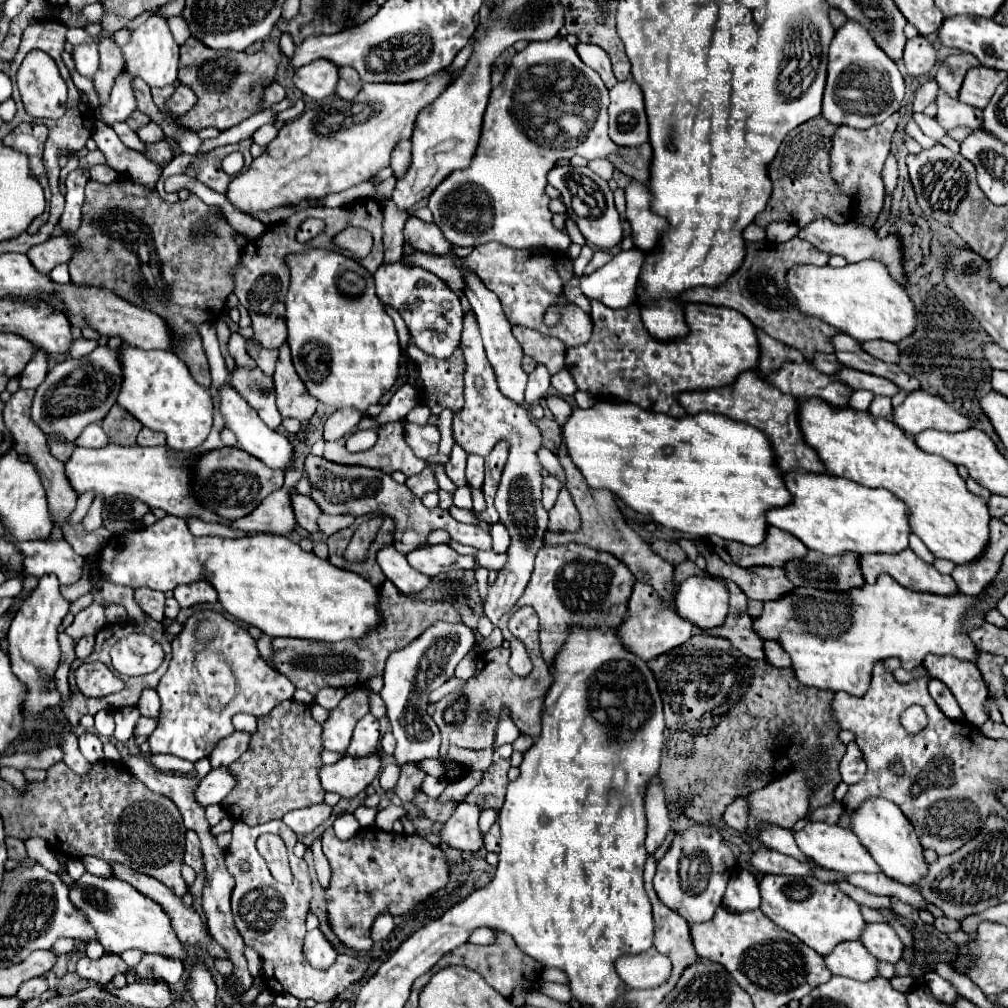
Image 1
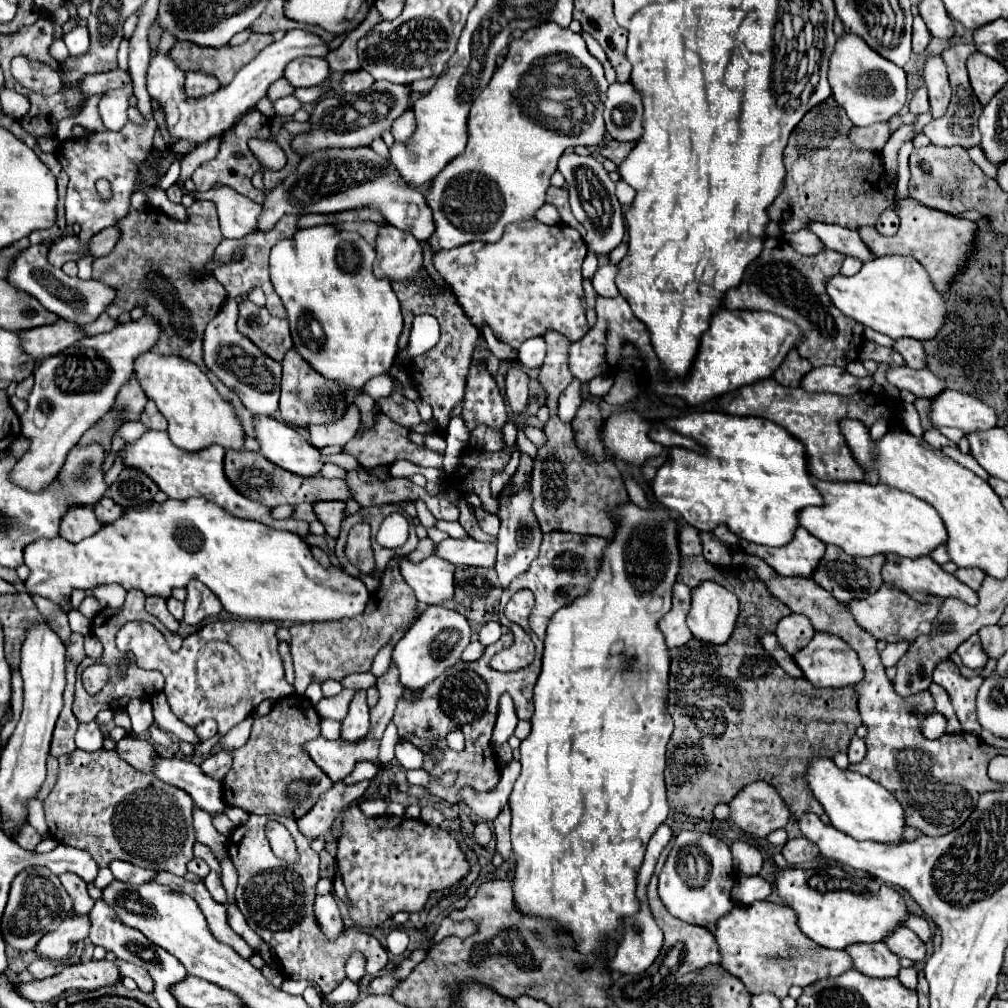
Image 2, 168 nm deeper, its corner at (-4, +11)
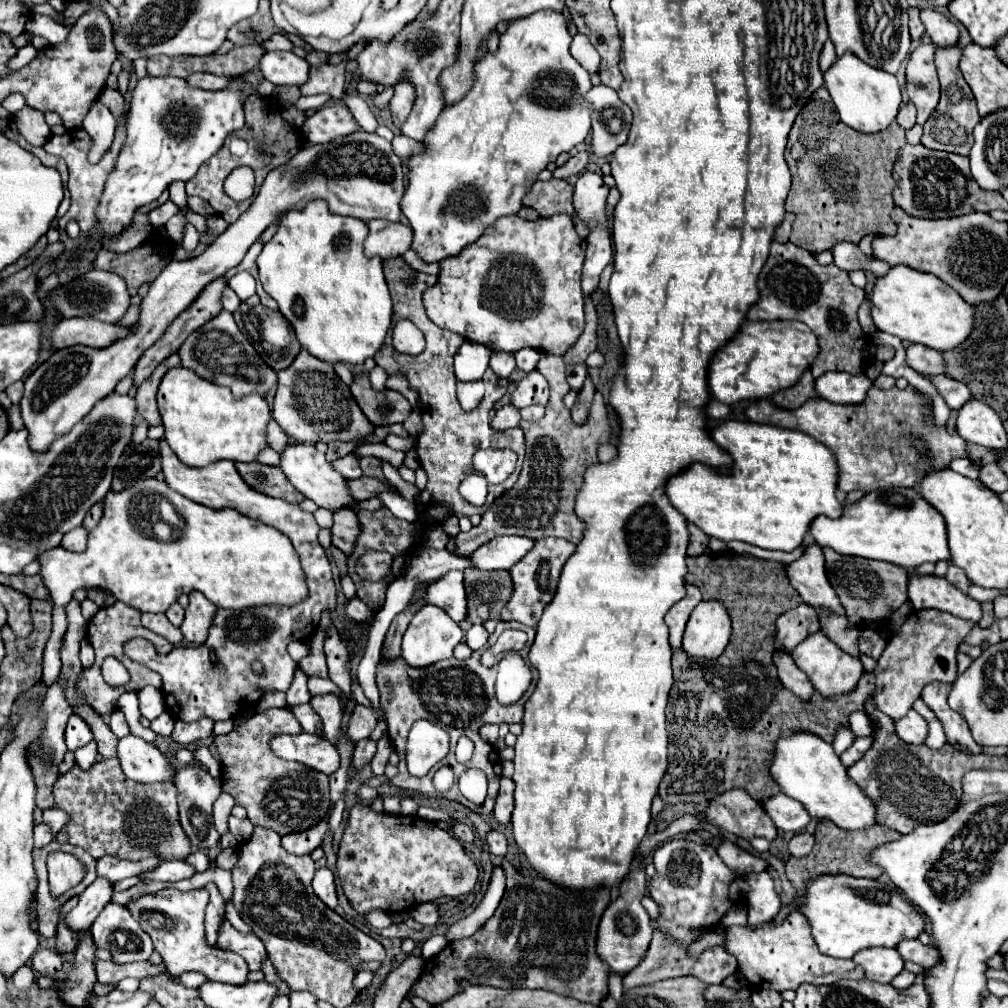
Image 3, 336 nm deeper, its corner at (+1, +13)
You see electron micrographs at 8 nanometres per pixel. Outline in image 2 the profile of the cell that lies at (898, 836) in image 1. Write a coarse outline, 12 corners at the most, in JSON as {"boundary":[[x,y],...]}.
{"boundary":[[833,760],[807,778],[831,824],[855,840],[905,840],[897,798]]}

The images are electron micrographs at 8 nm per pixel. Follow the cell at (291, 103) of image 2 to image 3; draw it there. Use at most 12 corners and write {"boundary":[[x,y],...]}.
{"boundary":[[328,94],[302,96],[300,110],[318,110],[332,98]]}

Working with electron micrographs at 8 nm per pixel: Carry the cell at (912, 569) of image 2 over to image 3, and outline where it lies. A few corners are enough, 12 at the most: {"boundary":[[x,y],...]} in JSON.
{"boundary":[[910,576],[916,610],[936,608],[970,622],[980,602],[944,578]]}

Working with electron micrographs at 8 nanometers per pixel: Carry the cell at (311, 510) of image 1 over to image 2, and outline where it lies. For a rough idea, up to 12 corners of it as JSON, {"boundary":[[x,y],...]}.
{"boundary":[[317,502],[317,520],[333,538],[345,516],[345,502]]}

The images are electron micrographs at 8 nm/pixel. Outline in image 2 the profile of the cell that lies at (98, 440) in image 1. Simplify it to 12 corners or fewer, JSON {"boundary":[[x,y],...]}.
{"boundary":[[127,422],[113,436],[135,442],[145,432],[141,422]]}

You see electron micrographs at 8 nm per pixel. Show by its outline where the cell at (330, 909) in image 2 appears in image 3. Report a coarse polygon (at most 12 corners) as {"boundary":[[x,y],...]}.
{"boundary":[[316,870],[312,888],[330,908],[338,906],[334,872]]}

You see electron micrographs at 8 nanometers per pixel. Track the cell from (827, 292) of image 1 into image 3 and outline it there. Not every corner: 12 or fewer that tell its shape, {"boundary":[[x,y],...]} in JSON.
{"boundary":[[894,266],[876,280],[874,324],[946,352],[976,310],[932,274]]}

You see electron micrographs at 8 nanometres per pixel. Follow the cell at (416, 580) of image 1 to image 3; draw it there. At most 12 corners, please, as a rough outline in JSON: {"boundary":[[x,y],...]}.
{"boundary":[[450,570],[428,586],[426,600],[454,622],[468,614],[464,574]]}

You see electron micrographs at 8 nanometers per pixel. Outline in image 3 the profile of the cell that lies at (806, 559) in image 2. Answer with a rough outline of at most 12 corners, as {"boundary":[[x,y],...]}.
{"boundary":[[810,544],[788,564],[790,584],[814,610],[846,614],[826,578],[824,556]]}

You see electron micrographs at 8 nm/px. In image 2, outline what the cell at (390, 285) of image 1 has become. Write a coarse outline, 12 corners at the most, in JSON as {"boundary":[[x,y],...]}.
{"boundary":[[395,226],[377,236],[375,276],[409,282],[423,270],[421,244]]}

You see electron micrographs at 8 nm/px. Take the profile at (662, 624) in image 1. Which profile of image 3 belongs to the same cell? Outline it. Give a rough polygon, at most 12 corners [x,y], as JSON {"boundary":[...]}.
{"boundary":[[686,584],[686,598],[670,608],[666,624],[670,646],[680,650],[690,612],[702,600],[696,586]]}

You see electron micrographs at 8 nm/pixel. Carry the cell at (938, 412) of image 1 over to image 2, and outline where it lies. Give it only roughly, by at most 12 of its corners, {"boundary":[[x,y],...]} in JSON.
{"boundary":[[949,388],[929,400],[935,428],[997,426],[991,406]]}

